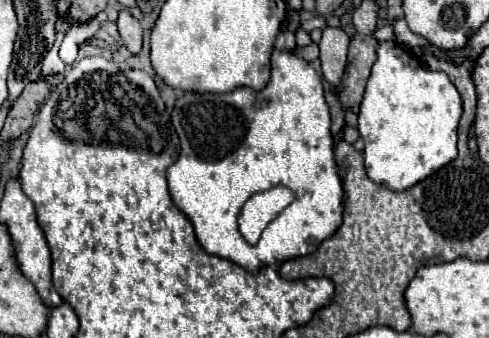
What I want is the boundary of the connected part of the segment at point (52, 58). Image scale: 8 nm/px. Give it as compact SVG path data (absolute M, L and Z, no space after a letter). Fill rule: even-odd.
M58 32L54 46L50 48L50 52L46 54L46 58L44 58L44 62L42 62L42 78L56 76L56 74L60 74L60 72L64 70L64 64L62 64L60 56L58 56L58 48L60 48L60 44L62 44L63 40L64 32Z

